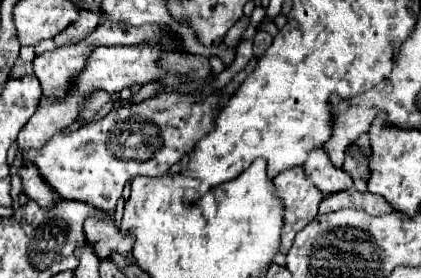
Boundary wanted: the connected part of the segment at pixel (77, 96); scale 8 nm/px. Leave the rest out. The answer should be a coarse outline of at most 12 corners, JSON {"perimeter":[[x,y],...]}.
{"perimeter":[[101,46],[65,98],[43,98],[17,136],[41,148],[97,90],[117,94],[163,76],[169,46]]}

